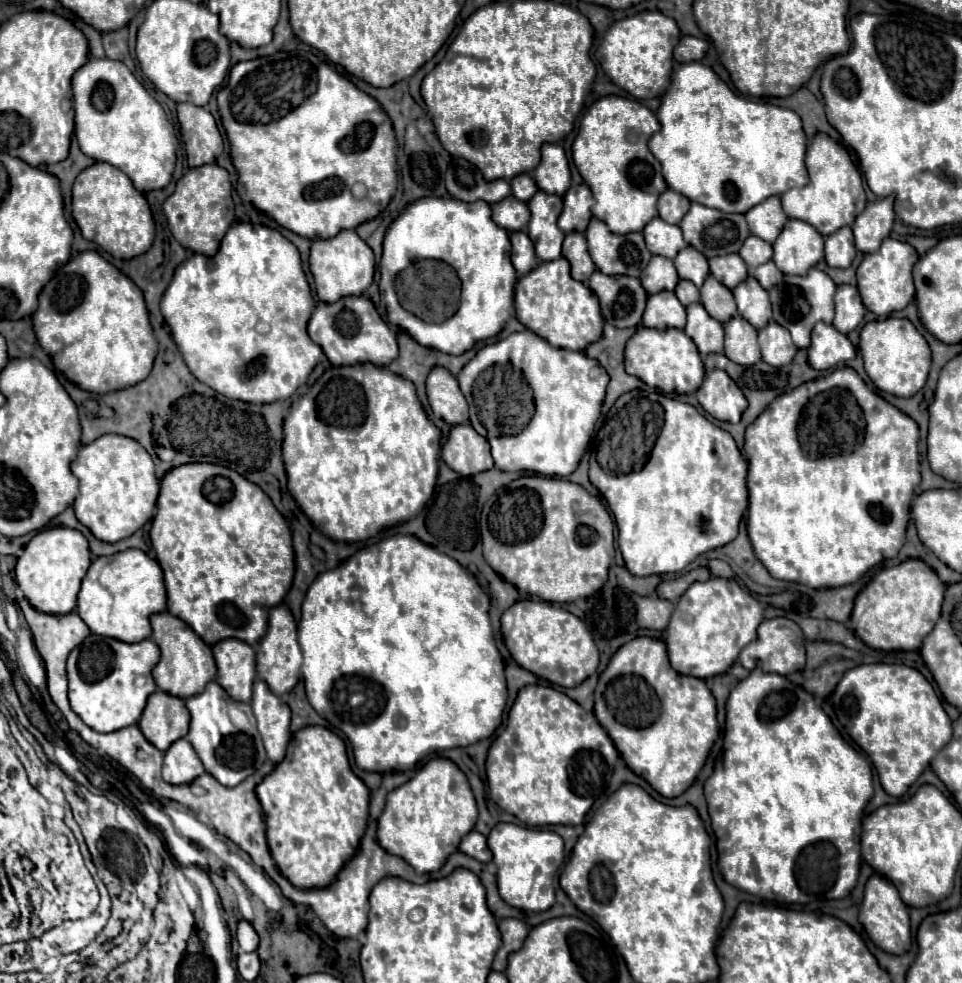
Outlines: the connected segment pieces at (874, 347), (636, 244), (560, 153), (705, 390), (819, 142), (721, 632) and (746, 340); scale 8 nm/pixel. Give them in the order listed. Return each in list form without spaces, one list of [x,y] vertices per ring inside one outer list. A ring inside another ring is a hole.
[[[888,317],[882,321],[866,323],[860,331],[858,349],[862,353],[868,377],[880,391],[898,397],[912,397],[926,385],[926,377],[930,371],[930,347],[910,319]]]
[[[596,217],[590,219],[586,239],[590,243],[590,255],[594,255],[596,267],[606,275],[638,277],[652,257],[642,233],[616,235]]]
[[[546,143],[542,147],[542,161],[532,175],[542,191],[562,197],[570,187],[570,167],[564,149],[556,143]]]
[[[720,369],[706,375],[696,395],[704,411],[720,421],[738,423],[748,407],[740,387],[730,379],[730,375],[726,375],[726,371]]]
[[[816,133],[806,151],[806,169],[810,183],[804,187],[792,187],[780,195],[786,215],[790,219],[802,219],[814,225],[824,237],[844,225],[852,225],[866,207],[866,193],[860,171],[852,163],[846,147],[830,139],[826,133]]]
[[[708,579],[692,583],[678,599],[666,627],[666,647],[672,667],[692,677],[722,675],[736,661],[742,647],[754,641],[756,629],[764,619],[762,605],[744,591],[734,579]]]
[[[740,315],[732,317],[724,325],[724,331],[726,331],[724,353],[728,359],[732,359],[734,363],[740,363],[744,367],[760,361],[756,329],[750,323],[746,323],[746,319],[742,319]]]

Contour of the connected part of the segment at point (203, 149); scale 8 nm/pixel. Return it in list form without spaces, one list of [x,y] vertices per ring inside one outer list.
[[[178,103],[178,121],[188,165],[200,167],[214,163],[222,153],[222,135],[210,111],[192,103]]]

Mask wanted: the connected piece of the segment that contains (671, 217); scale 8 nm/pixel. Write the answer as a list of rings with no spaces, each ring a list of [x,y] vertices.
[[[666,189],[658,199],[658,213],[666,223],[674,223],[674,225],[680,223],[688,209],[690,209],[690,201],[678,191]]]

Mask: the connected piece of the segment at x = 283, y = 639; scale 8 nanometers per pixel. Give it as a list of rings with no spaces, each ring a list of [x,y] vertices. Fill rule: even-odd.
[[[286,605],[272,607],[268,631],[266,631],[266,635],[262,637],[262,641],[256,647],[256,671],[258,677],[268,683],[268,687],[270,687],[270,691],[274,691],[274,695],[288,693],[298,683],[298,679],[304,682],[302,661],[304,661],[304,655],[302,655],[300,643],[296,639],[296,621],[294,621],[290,609]]]

